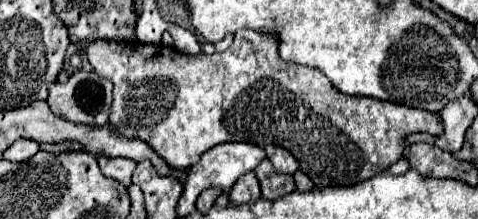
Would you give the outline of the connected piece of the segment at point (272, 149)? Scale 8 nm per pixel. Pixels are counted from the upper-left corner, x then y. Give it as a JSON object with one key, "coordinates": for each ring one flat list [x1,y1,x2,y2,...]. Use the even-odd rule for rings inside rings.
{"coordinates":[[265,146,265,152,267,152,267,158,271,160,273,168,279,172,279,174,293,174,297,168,299,168,299,162,293,158,293,154,289,150,283,150,281,146]]}

